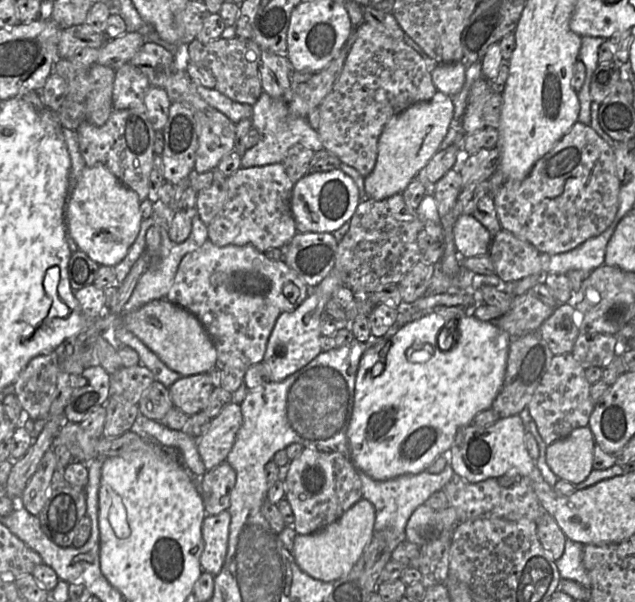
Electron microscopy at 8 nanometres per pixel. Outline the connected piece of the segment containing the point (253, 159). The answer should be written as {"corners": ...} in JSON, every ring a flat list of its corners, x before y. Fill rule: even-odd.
{"corners":[[263,91,257,102,252,105,253,115,250,120,252,127,259,132,260,140,241,156,242,168,282,163,288,150,296,145,307,147,314,153,324,148,317,130,310,126,308,119,293,115,287,103,287,101,274,98]]}

